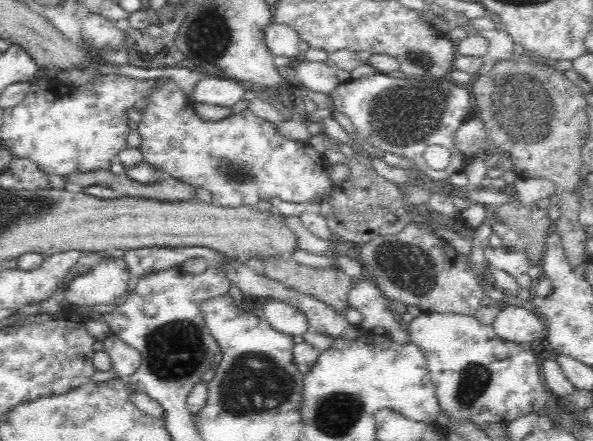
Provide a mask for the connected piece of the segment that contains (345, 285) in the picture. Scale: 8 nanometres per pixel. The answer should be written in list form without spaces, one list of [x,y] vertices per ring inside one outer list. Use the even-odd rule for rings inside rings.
[[[274,258],[263,259],[265,276],[270,279],[283,284],[286,288],[290,288],[310,296],[312,298],[318,299],[320,302],[327,304],[330,308],[333,308],[341,315],[350,308],[350,303],[348,302],[348,296],[350,291],[353,289],[352,278],[344,272],[341,268],[311,268],[308,266],[303,266],[290,260],[287,263],[280,263],[274,260]]]

